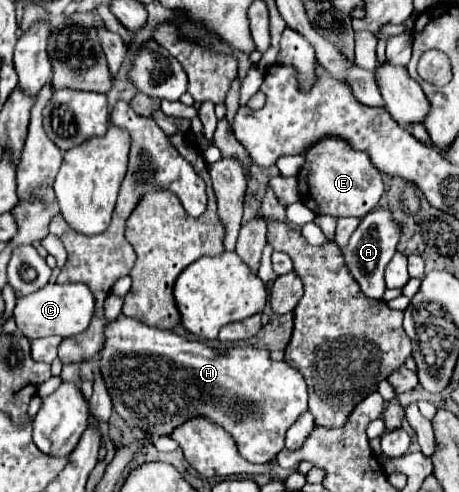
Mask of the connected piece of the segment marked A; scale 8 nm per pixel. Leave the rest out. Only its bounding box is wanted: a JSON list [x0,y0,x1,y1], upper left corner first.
[341,208,399,300]

